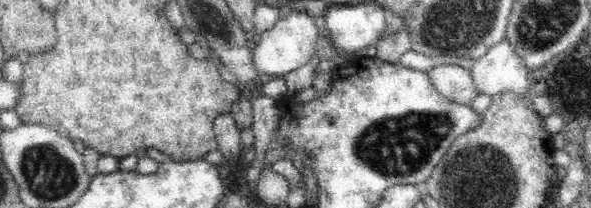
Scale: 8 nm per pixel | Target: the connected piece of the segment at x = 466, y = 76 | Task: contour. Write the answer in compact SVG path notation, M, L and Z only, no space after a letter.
M437 65L427 71L429 80L437 92L451 102L470 105L479 92L473 84L470 71L459 65Z

